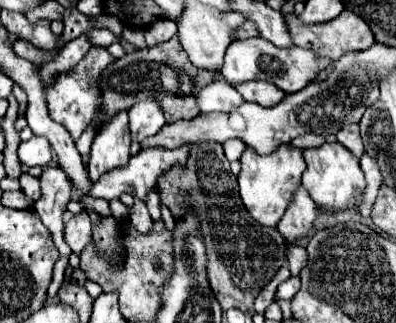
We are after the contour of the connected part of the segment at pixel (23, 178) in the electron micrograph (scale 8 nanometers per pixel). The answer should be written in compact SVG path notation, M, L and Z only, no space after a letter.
M22 173L20 175L20 185L22 185L22 191L26 197L30 197L32 201L38 201L40 199L40 181L28 173Z

